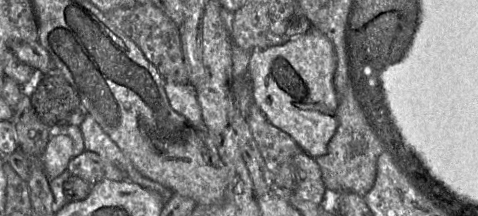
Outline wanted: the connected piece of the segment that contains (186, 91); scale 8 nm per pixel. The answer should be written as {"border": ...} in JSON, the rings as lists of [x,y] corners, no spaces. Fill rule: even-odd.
{"border":[[[165,81],[165,92],[171,107],[194,124],[202,124],[201,107],[195,88],[190,84]]]}

